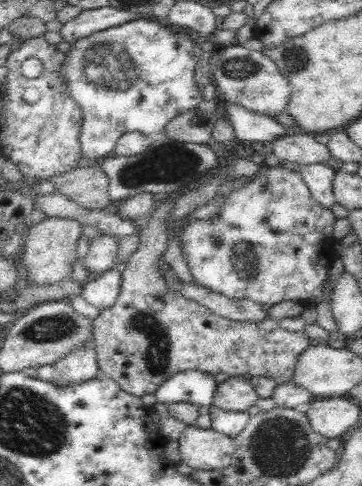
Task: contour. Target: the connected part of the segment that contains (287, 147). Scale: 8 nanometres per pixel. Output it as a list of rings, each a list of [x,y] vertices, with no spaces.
[[[312,134],[281,136],[273,141],[273,155],[281,162],[289,161],[301,165],[326,164],[331,158],[327,146],[315,141]]]

